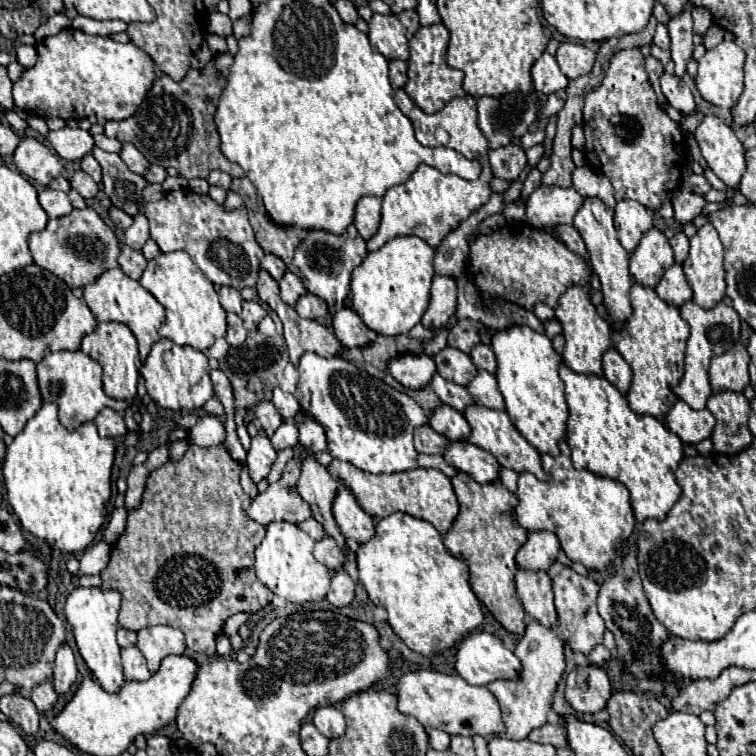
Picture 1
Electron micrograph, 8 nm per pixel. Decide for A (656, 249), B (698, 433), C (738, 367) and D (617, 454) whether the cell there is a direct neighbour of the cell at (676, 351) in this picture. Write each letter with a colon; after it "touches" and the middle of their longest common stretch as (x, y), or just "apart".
A: touches (643, 285)
B: touches (669, 409)
C: apart
D: touches (641, 414)

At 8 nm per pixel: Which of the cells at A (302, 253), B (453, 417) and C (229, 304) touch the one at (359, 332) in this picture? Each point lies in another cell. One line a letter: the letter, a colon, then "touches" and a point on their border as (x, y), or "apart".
A: touches (338, 310)
B: apart
C: apart

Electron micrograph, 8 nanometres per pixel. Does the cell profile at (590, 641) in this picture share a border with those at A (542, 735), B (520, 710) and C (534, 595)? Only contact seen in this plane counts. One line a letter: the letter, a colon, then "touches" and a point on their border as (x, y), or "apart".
A: apart
B: touches (559, 635)
C: touches (553, 597)

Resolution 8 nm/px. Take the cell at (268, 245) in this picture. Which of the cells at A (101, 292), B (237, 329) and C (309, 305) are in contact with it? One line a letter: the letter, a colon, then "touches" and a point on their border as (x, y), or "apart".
A: apart
B: apart
C: apart

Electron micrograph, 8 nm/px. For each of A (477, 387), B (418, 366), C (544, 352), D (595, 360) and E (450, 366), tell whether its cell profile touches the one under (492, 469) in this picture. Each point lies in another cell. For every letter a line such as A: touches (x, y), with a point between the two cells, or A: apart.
A: apart
B: apart
C: apart
D: apart
E: apart

